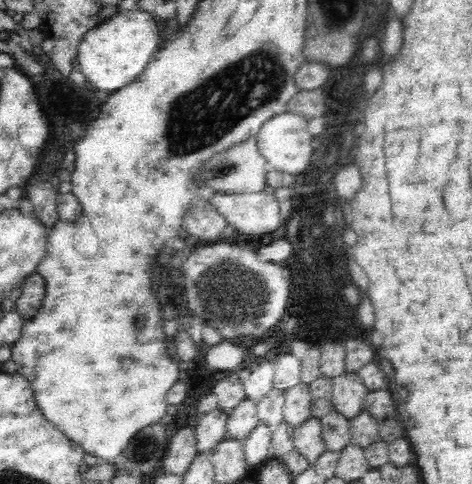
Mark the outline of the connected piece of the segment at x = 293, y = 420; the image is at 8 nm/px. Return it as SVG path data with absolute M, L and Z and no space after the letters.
M297 383L285 392L285 403L283 407L284 420L291 427L299 427L307 419L312 417L311 393L307 383Z

